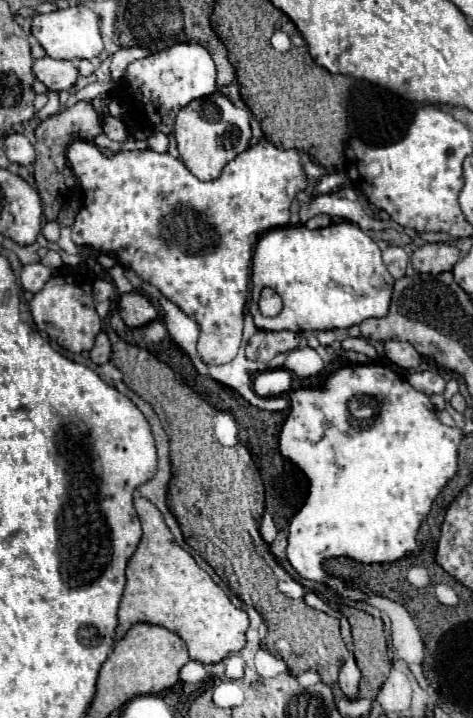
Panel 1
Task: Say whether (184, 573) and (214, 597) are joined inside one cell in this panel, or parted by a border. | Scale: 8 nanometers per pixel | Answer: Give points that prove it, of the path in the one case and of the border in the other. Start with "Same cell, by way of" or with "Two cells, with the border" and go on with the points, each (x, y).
Same cell, by way of (196, 588)

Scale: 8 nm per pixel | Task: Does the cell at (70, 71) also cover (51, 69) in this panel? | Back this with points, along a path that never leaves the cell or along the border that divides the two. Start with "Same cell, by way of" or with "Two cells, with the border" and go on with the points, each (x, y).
Same cell, by way of (60, 68)

